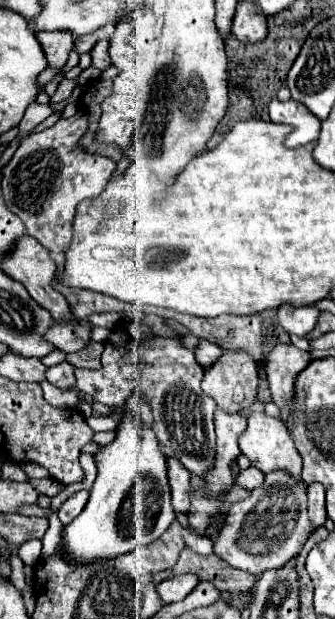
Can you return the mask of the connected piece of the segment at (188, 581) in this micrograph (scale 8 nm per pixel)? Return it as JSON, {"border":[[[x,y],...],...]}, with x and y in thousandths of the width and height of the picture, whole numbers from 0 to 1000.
{"border":[[[525,929],[472,945],[472,961],[484,964],[490,974],[525,974],[543,971],[579,948],[591,945],[585,929]]]}

